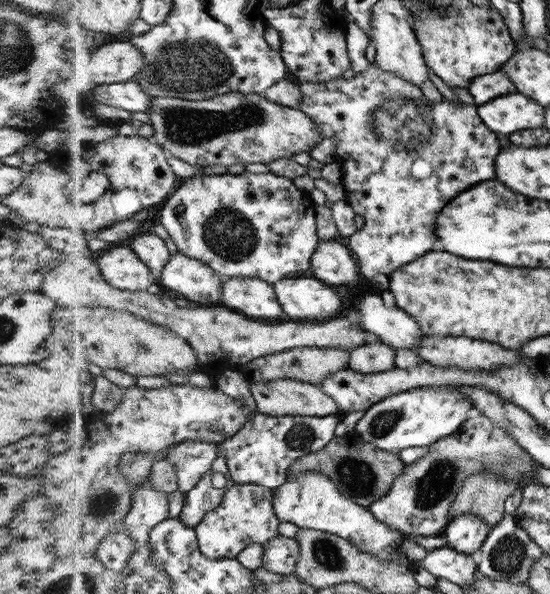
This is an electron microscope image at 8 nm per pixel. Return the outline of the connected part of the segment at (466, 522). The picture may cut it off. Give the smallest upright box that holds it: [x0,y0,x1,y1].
[443,515,490,553]

